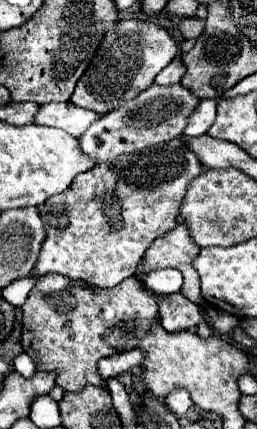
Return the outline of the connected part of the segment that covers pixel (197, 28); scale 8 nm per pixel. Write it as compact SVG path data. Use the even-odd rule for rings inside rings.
M196 16L182 18L178 22L178 30L180 30L180 34L184 38L198 38L202 34L202 30L204 30L204 22L200 18L196 18Z

